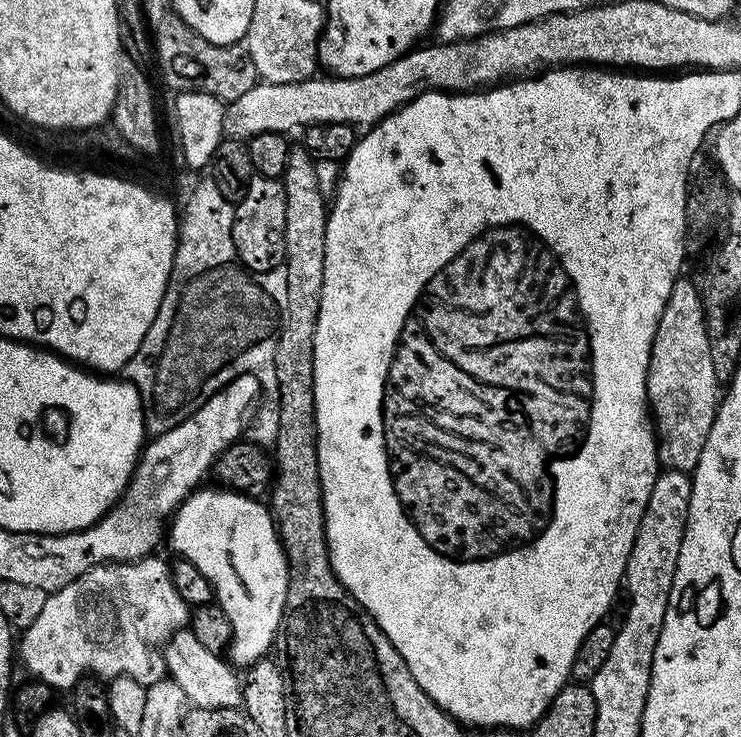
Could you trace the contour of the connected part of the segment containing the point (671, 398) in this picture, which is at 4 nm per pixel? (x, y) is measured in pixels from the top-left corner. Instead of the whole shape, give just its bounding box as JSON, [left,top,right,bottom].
[646,279,722,474]

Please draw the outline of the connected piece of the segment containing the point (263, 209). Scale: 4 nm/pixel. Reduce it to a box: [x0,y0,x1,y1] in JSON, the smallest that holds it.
[232,175,286,271]

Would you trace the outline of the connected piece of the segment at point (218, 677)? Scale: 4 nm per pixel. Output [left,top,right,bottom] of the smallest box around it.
[162,630,241,710]

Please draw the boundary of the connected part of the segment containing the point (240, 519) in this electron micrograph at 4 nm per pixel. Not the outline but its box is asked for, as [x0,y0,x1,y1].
[167,486,288,666]

